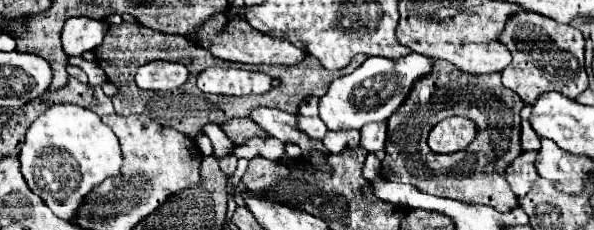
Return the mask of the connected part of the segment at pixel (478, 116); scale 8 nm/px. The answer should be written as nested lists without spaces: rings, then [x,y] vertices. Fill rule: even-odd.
[[[433,60],[433,70],[419,78],[409,96],[403,100],[403,104],[391,114],[387,120],[387,142],[385,142],[385,158],[381,162],[381,176],[391,182],[407,182],[419,188],[421,192],[445,196],[445,198],[459,198],[463,202],[481,202],[487,206],[497,208],[499,212],[509,212],[517,206],[517,196],[509,188],[509,182],[505,180],[505,168],[511,166],[511,162],[523,152],[521,150],[521,108],[525,102],[509,88],[501,84],[501,74],[461,74],[451,62],[447,60]],[[431,116],[467,116],[473,118],[479,126],[479,134],[473,140],[473,152],[463,150],[449,156],[435,154],[427,146],[427,132],[431,130]]]

